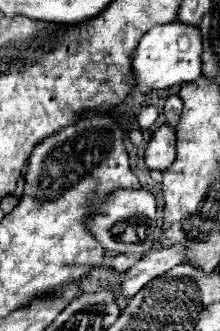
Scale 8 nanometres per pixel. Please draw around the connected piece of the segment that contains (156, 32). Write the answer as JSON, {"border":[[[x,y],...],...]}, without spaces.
{"border":[[[180,22],[150,28],[142,36],[140,44],[132,54],[132,76],[136,82],[136,90],[148,94],[152,90],[162,90],[174,84],[198,80],[202,66],[200,54],[202,54],[202,44],[200,44],[200,32],[196,28],[190,28]]]}

